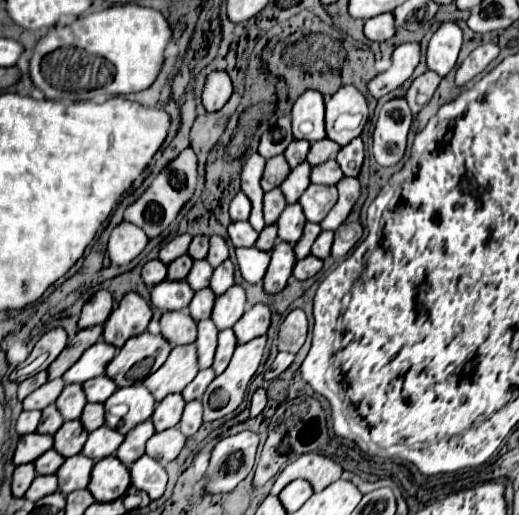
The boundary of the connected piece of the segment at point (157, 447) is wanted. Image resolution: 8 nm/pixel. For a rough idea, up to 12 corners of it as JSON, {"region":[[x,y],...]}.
{"region":[[177,428],[155,432],[145,452],[161,464],[177,458],[185,436]]}

